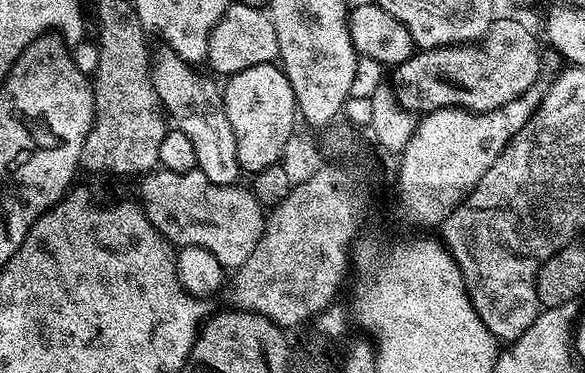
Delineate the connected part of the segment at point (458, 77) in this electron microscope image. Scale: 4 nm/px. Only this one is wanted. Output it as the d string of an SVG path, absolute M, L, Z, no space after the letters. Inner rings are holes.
M496 18L478 43L448 44L445 48L417 51L394 68L390 84L396 103L413 114L427 114L439 108L489 112L533 91L539 72L540 48L531 30L520 20Z

